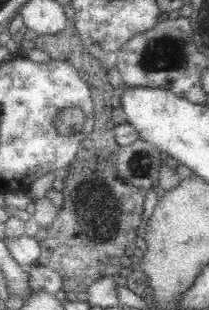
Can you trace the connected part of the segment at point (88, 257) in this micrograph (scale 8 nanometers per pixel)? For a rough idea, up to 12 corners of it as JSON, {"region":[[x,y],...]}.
{"region":[[73,22],[34,38],[76,67],[96,116],[39,236],[37,265],[80,293],[115,277],[145,231],[120,176],[108,68]]}

